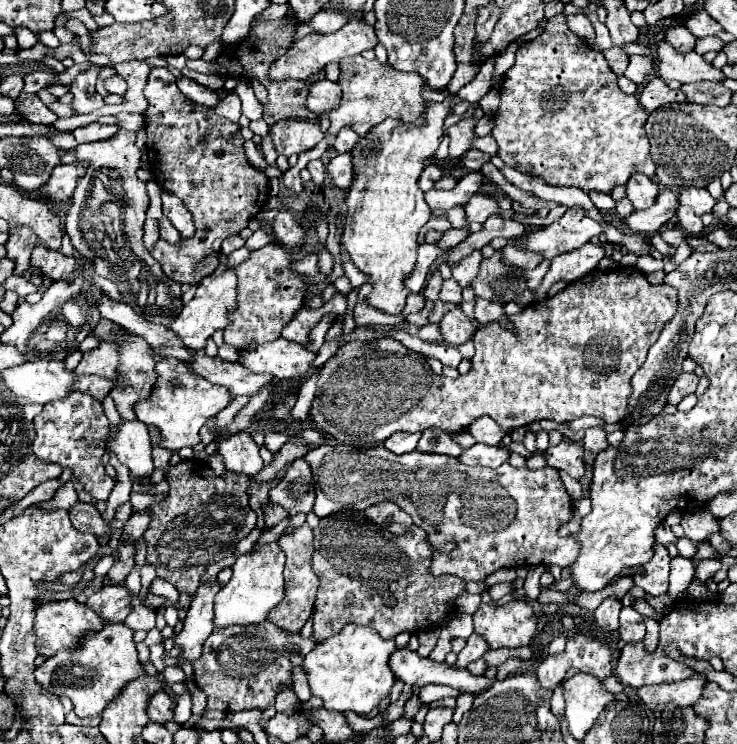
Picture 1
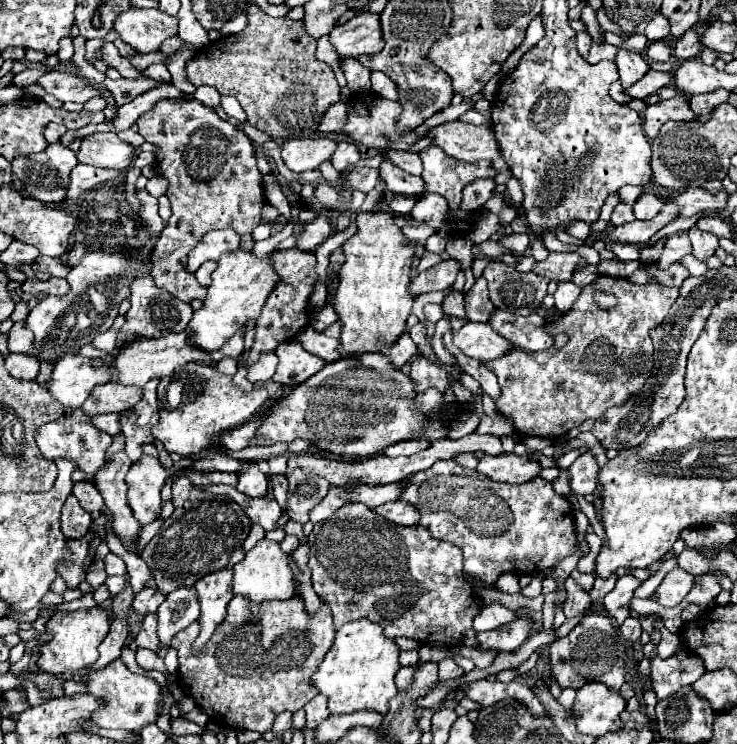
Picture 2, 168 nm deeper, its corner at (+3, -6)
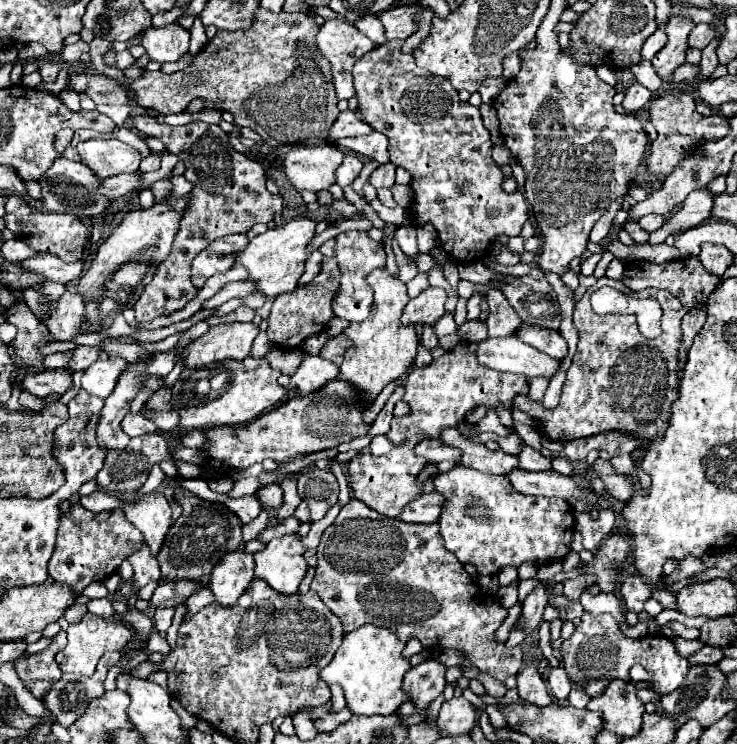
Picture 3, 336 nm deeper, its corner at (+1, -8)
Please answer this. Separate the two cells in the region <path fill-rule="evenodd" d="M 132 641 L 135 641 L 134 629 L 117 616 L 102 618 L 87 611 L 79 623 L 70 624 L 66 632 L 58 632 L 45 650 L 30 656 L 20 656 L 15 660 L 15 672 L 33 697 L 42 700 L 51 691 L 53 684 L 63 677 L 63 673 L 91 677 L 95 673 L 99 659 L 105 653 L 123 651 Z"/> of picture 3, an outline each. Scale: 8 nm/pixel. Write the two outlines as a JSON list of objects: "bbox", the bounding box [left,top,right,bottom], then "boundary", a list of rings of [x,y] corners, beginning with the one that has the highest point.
[{"bbox":[56,611,135,677],"boundary":[[[89,611],[85,613],[77,624],[70,624],[67,635],[67,646],[62,652],[56,653],[56,663],[63,673],[71,673],[74,676],[91,677],[95,673],[99,659],[107,652],[123,651],[129,643],[135,641],[135,633],[132,626],[118,619],[117,616],[102,618]]]},{"bbox":[14,630,67,700],"boundary":[[[61,630],[42,652],[20,656],[15,660],[14,667],[17,676],[37,700],[42,700],[51,691],[53,684],[63,677],[63,671],[56,663],[56,653],[62,652],[67,643],[66,632]]]}]

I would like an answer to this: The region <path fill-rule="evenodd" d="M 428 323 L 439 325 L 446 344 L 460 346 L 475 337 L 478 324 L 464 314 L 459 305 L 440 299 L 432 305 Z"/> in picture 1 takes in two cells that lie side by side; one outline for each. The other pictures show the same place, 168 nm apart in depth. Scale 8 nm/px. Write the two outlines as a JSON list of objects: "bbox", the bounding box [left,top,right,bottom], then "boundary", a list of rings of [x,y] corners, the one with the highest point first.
[{"bbox":[428,299,457,325],"boundary":[[[440,299],[436,300],[428,315],[428,323],[439,325],[439,321],[442,320],[442,317],[444,317],[447,312],[450,312],[450,310],[453,310],[453,308],[457,308],[457,305],[452,304],[451,302],[444,302]]]},{"bbox":[439,305,478,346],"boundary":[[[457,305],[457,308],[453,308],[442,317],[439,327],[446,344],[460,346],[475,337],[478,324],[470,320]]]}]

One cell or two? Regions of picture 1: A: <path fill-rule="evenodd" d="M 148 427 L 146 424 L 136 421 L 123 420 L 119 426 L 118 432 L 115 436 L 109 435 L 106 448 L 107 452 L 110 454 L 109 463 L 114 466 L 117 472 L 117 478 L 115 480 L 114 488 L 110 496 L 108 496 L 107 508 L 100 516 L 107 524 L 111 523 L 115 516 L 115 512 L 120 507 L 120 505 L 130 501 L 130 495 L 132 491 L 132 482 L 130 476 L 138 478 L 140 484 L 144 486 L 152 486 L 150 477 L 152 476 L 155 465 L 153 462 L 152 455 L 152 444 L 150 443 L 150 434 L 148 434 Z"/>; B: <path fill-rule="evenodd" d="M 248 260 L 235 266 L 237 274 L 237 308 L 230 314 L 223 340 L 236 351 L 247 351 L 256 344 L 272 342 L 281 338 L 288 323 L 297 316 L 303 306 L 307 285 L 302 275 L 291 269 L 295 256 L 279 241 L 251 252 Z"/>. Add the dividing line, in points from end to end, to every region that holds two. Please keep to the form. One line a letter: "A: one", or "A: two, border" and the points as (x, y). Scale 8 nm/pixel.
A: two, border (109, 453), (112, 451), (115, 454), (127, 468), (130, 475)
B: one

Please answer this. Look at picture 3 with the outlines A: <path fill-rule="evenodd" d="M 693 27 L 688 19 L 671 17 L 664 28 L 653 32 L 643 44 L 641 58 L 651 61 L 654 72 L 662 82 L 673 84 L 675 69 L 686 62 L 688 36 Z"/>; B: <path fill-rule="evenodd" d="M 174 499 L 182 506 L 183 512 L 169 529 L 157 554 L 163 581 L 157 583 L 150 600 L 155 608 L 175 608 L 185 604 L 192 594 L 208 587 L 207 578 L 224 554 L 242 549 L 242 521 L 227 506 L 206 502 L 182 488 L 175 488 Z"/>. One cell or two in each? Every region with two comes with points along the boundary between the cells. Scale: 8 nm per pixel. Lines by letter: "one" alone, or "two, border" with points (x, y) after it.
A: two, border (663, 28), (666, 43), (651, 60)
B: two, border (206, 578), (199, 580), (184, 578), (163, 581)

